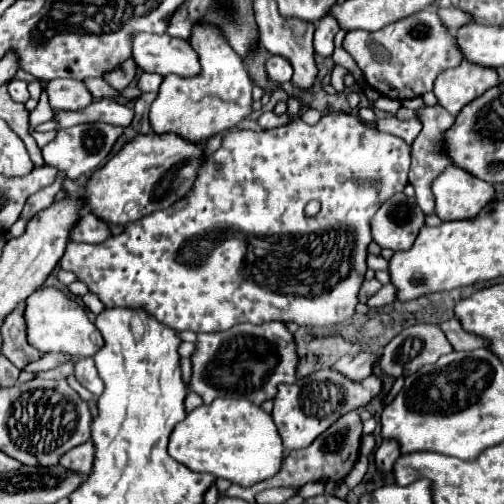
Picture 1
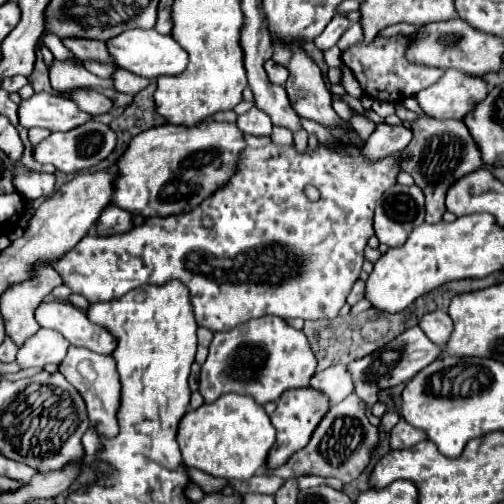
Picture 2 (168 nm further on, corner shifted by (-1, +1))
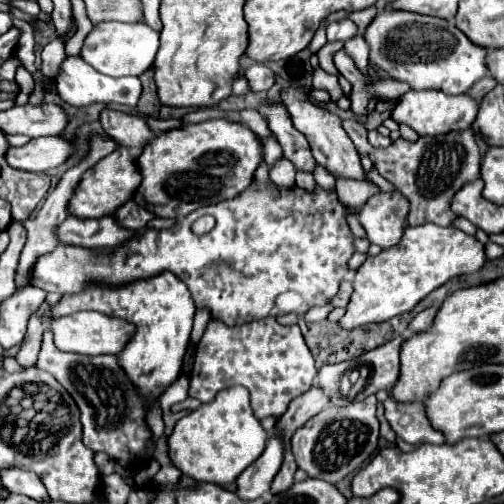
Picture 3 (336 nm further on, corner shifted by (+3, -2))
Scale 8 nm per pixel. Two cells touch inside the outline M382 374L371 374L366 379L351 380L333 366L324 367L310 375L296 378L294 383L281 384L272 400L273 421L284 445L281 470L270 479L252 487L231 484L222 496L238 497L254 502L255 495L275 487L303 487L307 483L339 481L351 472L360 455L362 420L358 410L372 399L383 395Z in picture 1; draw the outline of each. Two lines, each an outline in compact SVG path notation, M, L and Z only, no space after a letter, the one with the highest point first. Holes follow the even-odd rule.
M333 366L296 378L294 383L279 385L270 414L283 440L285 452L308 447L342 415L365 408L369 401L383 395L383 391L382 374L351 380Z
M358 411L348 412L346 415L342 415L342 418L337 419L336 423L333 423L331 427L327 428L322 435L319 435L314 439L311 445L304 449L297 449L291 452L285 452L284 460L281 470L278 474L270 479L264 479L264 481L258 482L252 487L243 487L236 484L231 484L231 487L227 489L222 496L238 497L240 499L254 502L255 495L266 489L272 489L275 487L303 487L307 483L312 482L327 482L327 481L339 481L345 479L345 476L351 472L353 465L360 455L360 443L362 442L362 420Z

